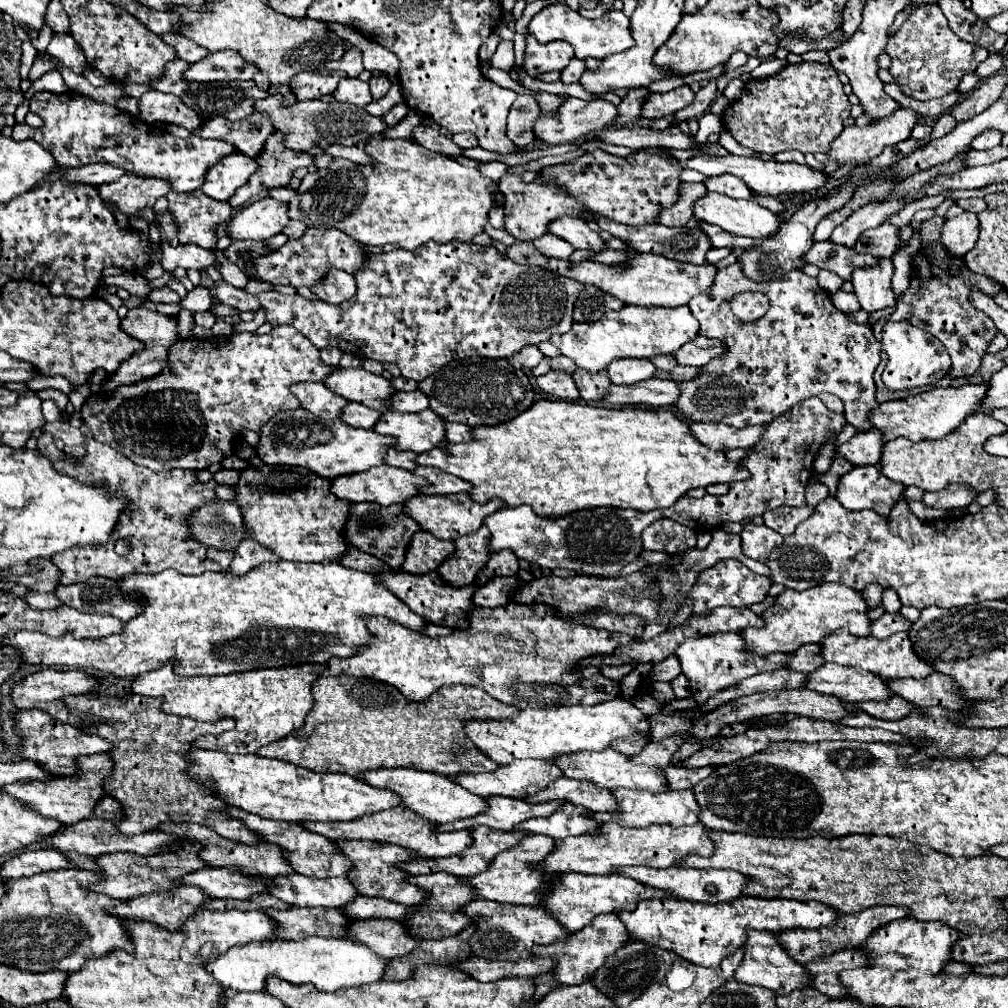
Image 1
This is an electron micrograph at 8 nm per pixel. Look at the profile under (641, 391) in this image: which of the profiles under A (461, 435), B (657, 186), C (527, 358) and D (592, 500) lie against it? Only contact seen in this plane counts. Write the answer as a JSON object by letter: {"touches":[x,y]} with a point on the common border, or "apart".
{"A":"apart","B":"apart","C":"apart","D":{"touches":[644,407]}}

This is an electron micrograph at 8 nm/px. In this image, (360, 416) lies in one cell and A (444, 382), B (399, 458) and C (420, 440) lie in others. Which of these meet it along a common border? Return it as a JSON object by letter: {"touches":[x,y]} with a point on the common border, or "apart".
{"A":"apart","B":"apart","C":{"touches":[377,421]}}

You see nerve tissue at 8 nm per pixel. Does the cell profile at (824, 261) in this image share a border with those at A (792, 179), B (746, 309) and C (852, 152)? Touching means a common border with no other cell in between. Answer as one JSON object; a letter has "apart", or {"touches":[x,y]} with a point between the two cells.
{"A":"apart","B":"apart","C":"apart"}

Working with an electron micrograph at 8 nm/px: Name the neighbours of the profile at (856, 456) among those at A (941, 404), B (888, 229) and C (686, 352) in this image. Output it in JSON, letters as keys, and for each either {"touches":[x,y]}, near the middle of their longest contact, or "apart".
{"A":{"touches":[879,431]},"B":"apart","C":"apart"}

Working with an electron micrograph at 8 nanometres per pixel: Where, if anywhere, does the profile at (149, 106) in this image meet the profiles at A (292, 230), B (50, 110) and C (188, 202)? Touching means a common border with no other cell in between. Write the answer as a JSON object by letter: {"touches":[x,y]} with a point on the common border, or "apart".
{"A":"apart","B":{"touches":[144,121]},"C":"apart"}

